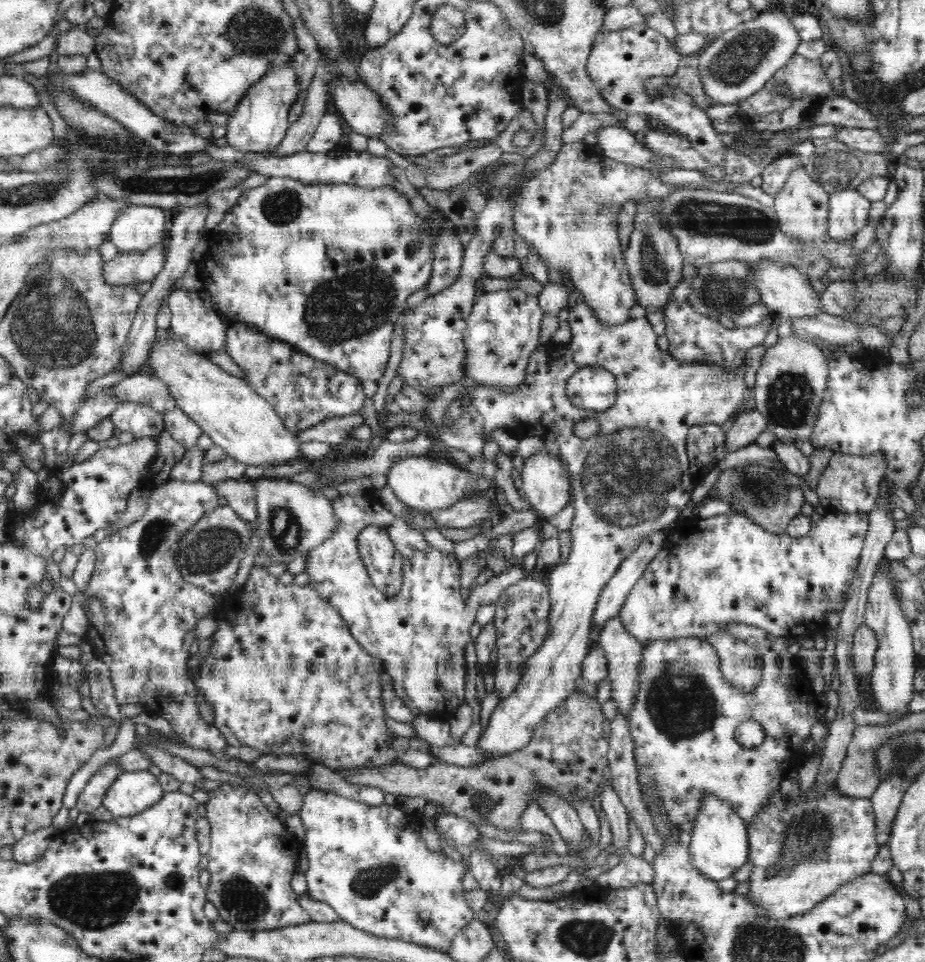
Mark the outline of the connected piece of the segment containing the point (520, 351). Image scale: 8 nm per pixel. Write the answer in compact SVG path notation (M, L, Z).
M497 290L483 293L475 299L464 332L466 345L466 377L477 380L487 388L512 392L524 380L528 359L538 348L540 321L543 312L537 295L516 290Z

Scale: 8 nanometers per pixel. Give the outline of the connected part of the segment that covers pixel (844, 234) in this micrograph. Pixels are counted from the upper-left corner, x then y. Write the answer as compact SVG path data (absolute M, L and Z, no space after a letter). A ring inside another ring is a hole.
M857 190L830 194L828 234L832 240L854 238L869 221L871 201Z

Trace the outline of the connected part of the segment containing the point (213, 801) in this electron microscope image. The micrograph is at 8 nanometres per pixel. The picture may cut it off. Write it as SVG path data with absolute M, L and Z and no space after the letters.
M222 782L217 789L209 791L208 796L205 818L211 826L211 846L207 852L210 856L207 896L218 909L219 920L230 924L234 931L271 931L310 922L308 912L300 906L298 895L291 887L291 880L298 872L296 854L302 850L301 841L288 831L277 815L268 811L254 791L246 787Z

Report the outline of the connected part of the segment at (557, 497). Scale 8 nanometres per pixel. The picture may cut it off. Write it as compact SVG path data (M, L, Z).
M544 448L543 450L538 450L536 454L532 454L530 458L524 459L519 483L522 484L525 499L531 504L530 508L538 513L542 521L548 520L554 514L558 514L572 500L568 468L559 459L559 456L552 456Z

